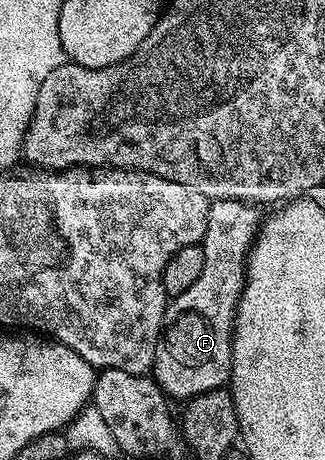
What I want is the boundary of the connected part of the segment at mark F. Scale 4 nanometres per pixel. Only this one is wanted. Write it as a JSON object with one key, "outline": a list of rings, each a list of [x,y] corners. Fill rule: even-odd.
{"outline":[[[213,201],[209,204],[202,242],[202,271],[188,290],[169,300],[150,370],[160,390],[169,398],[197,397],[229,384],[232,376],[232,320],[236,318],[236,304],[244,289],[248,251],[260,232],[261,220],[261,210],[247,201]]]}

